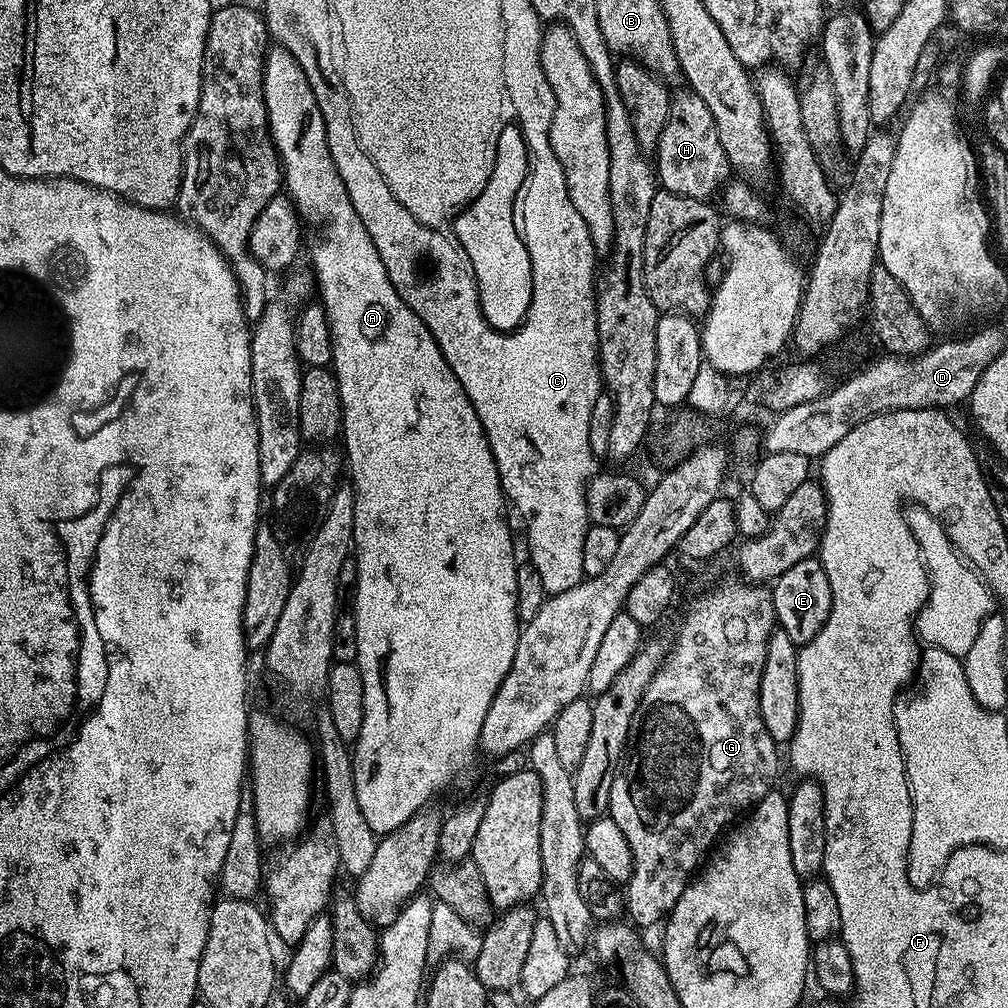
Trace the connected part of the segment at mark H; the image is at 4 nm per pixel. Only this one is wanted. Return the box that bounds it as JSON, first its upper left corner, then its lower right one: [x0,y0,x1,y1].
[654,90,730,201]

